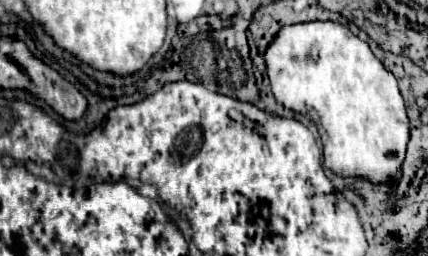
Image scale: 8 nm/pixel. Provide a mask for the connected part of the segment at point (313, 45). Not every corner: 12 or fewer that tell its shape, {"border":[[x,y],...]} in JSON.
{"border":[[336,21],[282,27],[276,101],[316,123],[340,175],[396,181],[396,77]]}

